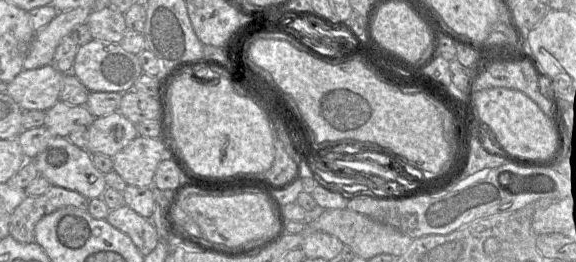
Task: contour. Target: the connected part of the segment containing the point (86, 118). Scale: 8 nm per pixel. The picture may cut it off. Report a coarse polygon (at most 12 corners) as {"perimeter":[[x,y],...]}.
{"perimeter":[[58,101],[46,111],[44,126],[67,137],[94,119],[85,105]]}

